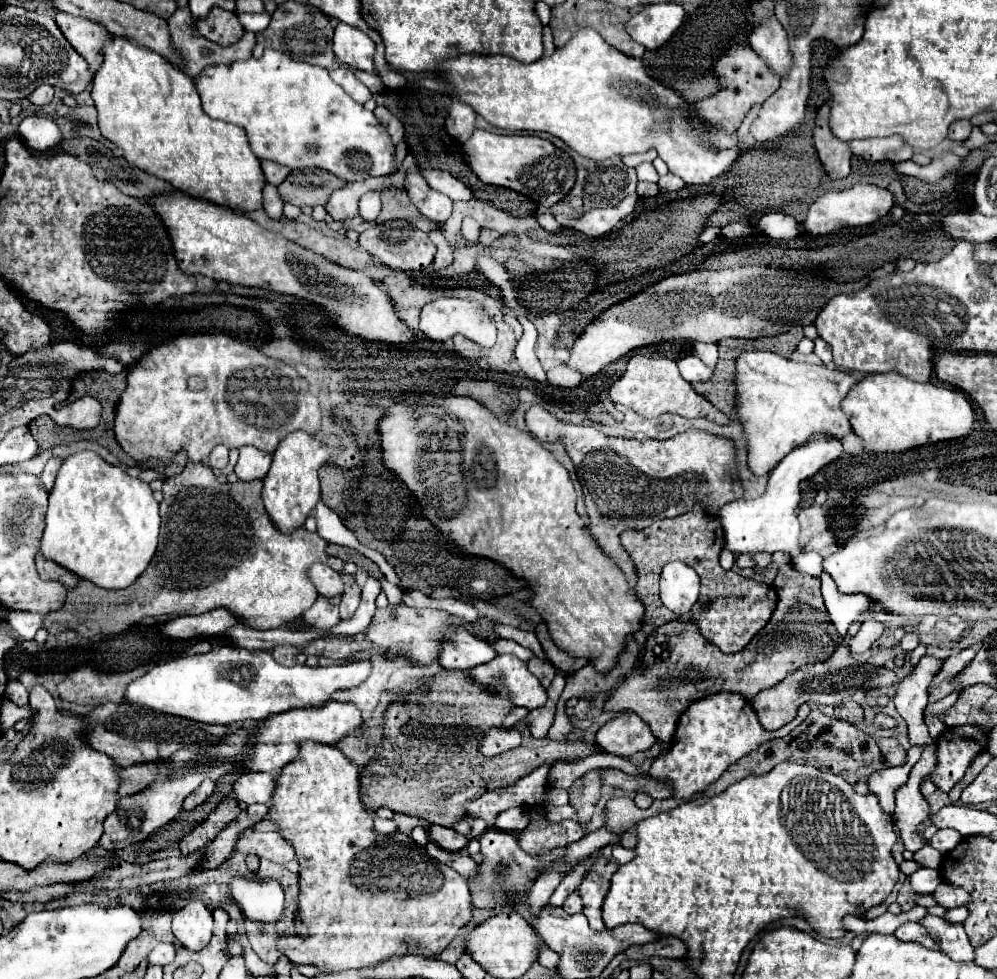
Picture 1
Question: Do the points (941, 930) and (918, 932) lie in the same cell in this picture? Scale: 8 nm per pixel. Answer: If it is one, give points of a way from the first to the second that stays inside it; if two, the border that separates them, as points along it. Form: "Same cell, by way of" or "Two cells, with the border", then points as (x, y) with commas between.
Two cells, with the border (921, 922), (925, 926), (925, 929), (927, 929), (927, 931), (929, 932), (929, 935), (939, 944), (939, 948)

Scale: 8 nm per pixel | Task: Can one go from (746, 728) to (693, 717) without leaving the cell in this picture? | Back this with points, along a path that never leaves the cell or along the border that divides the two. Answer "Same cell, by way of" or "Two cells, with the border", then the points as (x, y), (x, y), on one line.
Same cell, by way of (746, 730), (731, 745), (714, 744), (708, 717)

